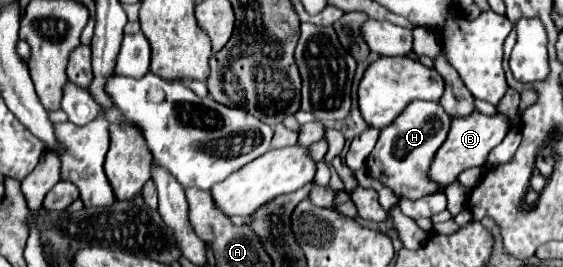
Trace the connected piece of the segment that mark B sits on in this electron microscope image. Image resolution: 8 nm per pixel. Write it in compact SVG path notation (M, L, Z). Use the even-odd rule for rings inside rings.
M474 110L468 118L466 116L464 118L452 118L450 134L448 134L446 142L442 144L440 152L436 152L436 160L432 162L432 168L430 168L432 180L436 180L444 188L450 182L454 182L458 178L458 174L464 172L466 168L484 166L490 150L496 148L504 140L508 130L510 130L510 118L500 114L500 112L496 112L494 116L486 116L480 110Z

